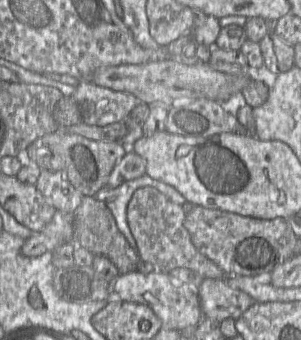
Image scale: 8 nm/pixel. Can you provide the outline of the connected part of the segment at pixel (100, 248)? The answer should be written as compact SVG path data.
M94 196L83 197L80 205L71 216L74 226L74 242L77 246L81 246L94 256L101 255L108 258L116 266L119 274L127 274L137 270L138 263L143 260L140 259L139 255L131 248L124 235L119 231L111 211L103 202L98 201Z

